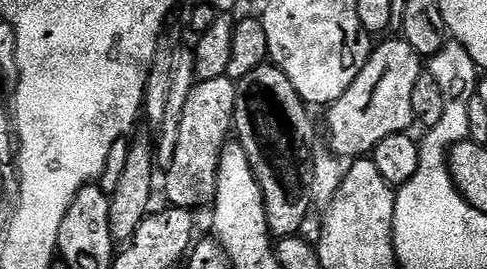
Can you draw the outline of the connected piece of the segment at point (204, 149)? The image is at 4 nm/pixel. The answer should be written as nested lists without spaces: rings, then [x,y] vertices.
[[[223,75],[214,81],[199,81],[190,89],[186,109],[182,109],[182,125],[178,125],[178,145],[162,175],[164,195],[171,206],[197,209],[216,202],[220,154],[234,131],[236,85],[237,80]]]

